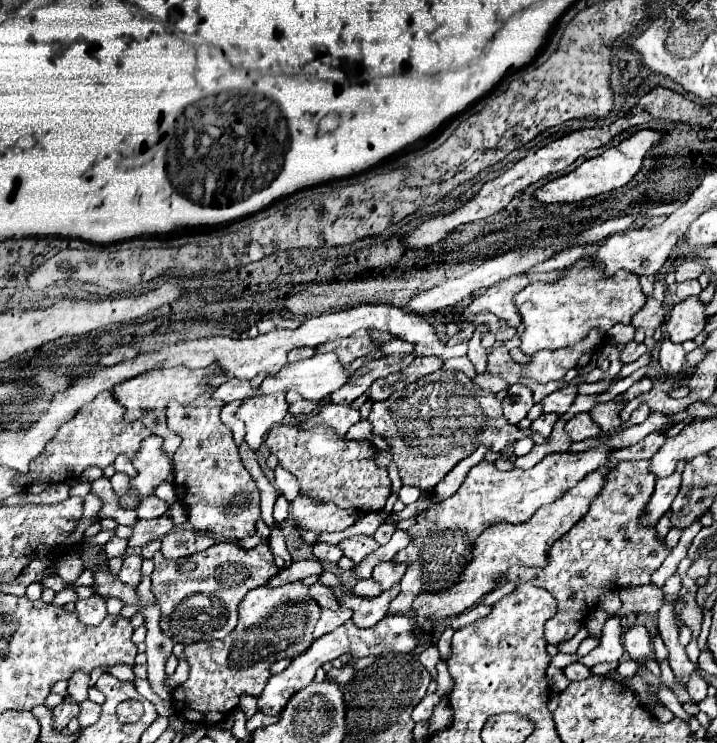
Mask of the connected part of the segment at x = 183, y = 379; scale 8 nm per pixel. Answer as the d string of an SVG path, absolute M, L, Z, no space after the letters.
M186 366L162 368L162 370L156 370L156 372L146 372L146 376L136 376L134 380L128 380L126 384L118 384L118 388L114 388L112 394L126 408L124 418L128 422L140 420L140 422L144 422L146 428L152 430L154 436L160 436L164 440L162 452L168 454L170 456L170 462L172 462L172 454L180 446L180 438L172 430L168 430L166 420L164 420L164 410L166 410L168 400L178 400L178 402L184 402L184 404L196 400L200 396L200 384L202 384L202 380L208 374L218 374L218 372L222 372L222 370L220 368L192 370L192 368L186 368Z

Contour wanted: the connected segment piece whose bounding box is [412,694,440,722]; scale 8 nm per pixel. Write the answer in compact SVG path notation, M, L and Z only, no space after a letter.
M428 694L428 696L414 708L414 712L412 712L412 720L414 720L414 722L424 722L424 720L428 720L428 718L432 716L434 706L436 706L438 702L440 702L438 694Z

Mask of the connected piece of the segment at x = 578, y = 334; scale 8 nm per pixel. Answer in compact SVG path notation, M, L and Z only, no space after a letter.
M574 268L562 284L534 282L516 296L516 308L526 324L526 330L520 336L520 350L524 354L536 354L544 348L558 350L572 346L584 340L592 328L608 332L614 324L630 324L632 316L644 304L646 296L640 288L638 276L624 270L602 280L602 272L598 272L598 268Z

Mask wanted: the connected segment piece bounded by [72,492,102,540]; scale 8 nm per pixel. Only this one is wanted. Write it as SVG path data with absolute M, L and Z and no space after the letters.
M90 492L90 494L84 498L82 522L80 522L78 530L72 534L74 540L80 540L82 534L84 534L84 530L98 522L98 520L96 520L96 514L99 512L100 508L102 508L100 496L96 496L96 494Z

